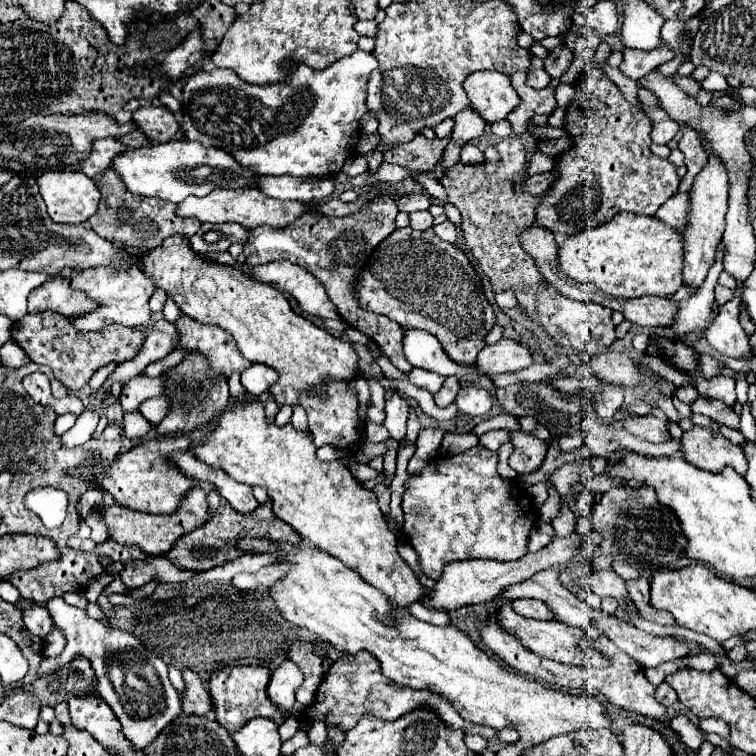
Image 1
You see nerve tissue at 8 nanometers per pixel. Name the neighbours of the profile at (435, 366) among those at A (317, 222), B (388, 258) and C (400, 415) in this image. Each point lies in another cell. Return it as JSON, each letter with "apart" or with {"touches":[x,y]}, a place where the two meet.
{"A":{"touches":[403,351]},"B":{"touches":[440,345]},"C":"apart"}

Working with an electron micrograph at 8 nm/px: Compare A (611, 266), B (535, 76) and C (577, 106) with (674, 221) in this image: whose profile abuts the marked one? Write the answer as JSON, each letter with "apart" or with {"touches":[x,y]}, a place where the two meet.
{"A":{"touches":[666,224]},"B":"apart","C":{"touches":[663,203]}}

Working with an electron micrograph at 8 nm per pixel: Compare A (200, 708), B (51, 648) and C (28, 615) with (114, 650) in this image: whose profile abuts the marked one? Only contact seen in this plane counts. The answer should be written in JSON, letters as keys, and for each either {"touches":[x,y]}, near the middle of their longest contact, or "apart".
{"A":{"touches":[181,705]},"B":{"touches":[65,641]},"C":{"touches":[50,615]}}

